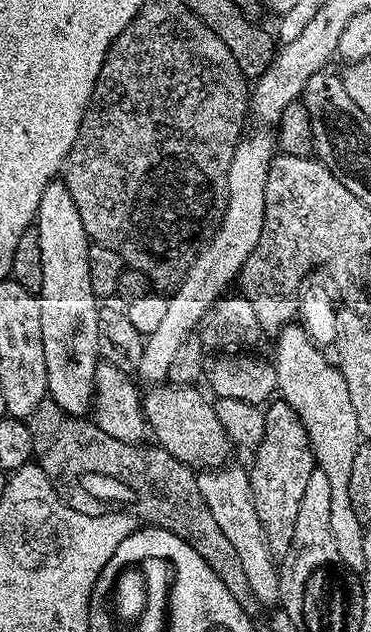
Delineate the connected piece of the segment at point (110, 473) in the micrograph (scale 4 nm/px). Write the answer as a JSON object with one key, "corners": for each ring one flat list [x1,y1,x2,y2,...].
{"corners":[[52,400,42,402,30,416,34,461,51,477,60,500,83,514,96,513,95,502,112,502,110,505,115,508,135,506,134,513,147,521,144,523,168,530,172,539,185,540,221,576,225,588,233,592,233,600,241,604,244,612,258,615,261,607,249,588,241,560,217,520,213,520,213,512,209,512,209,504,201,496,196,471,158,444,144,445,142,454,138,445,117,440,94,421,87,420,67,414]]}

